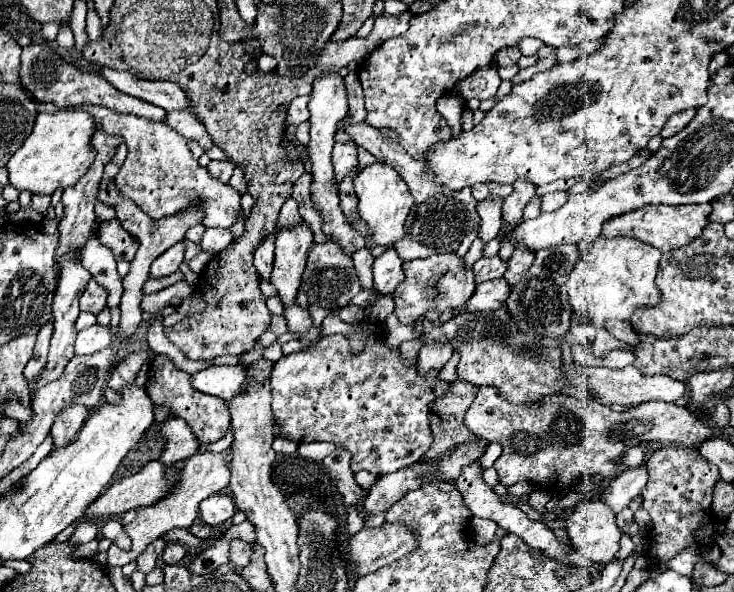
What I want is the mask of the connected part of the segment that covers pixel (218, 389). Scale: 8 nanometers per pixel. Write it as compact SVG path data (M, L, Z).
M209 366L203 372L191 376L193 386L209 396L231 402L247 388L245 366Z

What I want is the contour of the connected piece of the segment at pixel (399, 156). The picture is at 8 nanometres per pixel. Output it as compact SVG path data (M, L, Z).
M367 122L349 124L343 130L355 140L357 146L365 148L375 158L379 158L381 162L395 168L415 198L415 204L413 204L413 208L407 216L407 222L405 222L405 238L393 246L397 250L397 254L407 262L411 258L455 252L459 248L463 236L469 234L471 228L479 222L479 214L475 208L477 200L471 196L471 188L463 188L459 192L453 192L449 188L441 188L441 184L433 184L433 176L429 176L429 172L425 172L425 164L421 160L411 158L397 142L383 136L377 128L373 128Z

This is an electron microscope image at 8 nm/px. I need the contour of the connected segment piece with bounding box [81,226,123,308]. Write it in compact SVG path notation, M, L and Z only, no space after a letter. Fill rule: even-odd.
M97 226L93 228L93 232L83 248L81 264L93 276L93 280L97 284L105 286L105 290L109 292L109 298L107 298L109 308L119 306L119 300L123 294L121 276L117 274L117 262L115 262L113 254L109 252L109 248L105 248L97 242Z

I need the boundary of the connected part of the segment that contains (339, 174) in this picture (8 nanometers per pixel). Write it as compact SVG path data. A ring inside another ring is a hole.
M335 142L333 148L335 180L341 182L353 168L357 168L357 146L353 142Z

